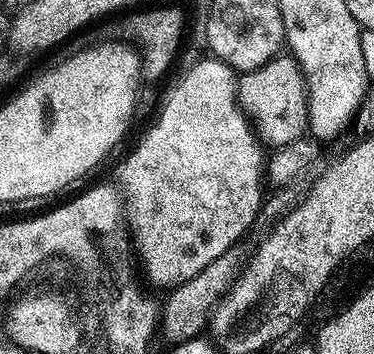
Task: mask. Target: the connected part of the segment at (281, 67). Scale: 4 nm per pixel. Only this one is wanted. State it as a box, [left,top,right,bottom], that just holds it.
[236,53,307,148]

